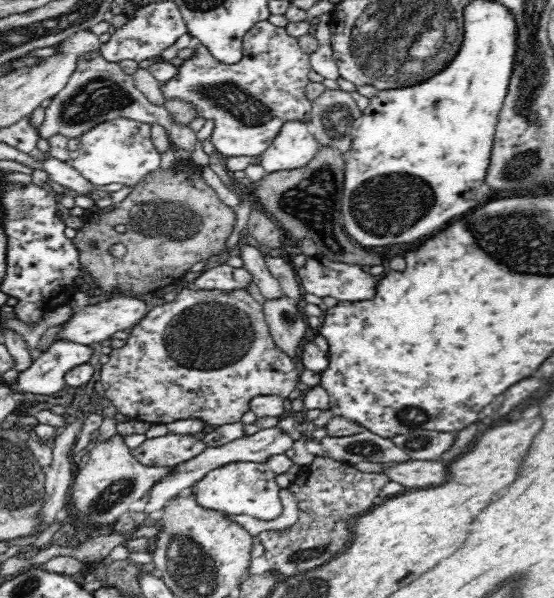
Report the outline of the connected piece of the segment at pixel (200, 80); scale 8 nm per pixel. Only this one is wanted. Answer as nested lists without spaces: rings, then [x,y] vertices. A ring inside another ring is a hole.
[[[268,19],[260,21],[252,26],[252,28],[250,28],[243,37],[242,45],[243,54],[240,62],[237,62],[236,65],[226,65],[214,58],[204,45],[195,41],[192,46],[196,50],[196,54],[179,66],[178,72],[173,78],[160,84],[160,91],[162,91],[165,101],[168,99],[184,99],[184,101],[192,103],[192,107],[196,107],[196,117],[201,116],[204,117],[205,120],[212,119],[212,121],[214,121],[214,128],[210,139],[212,143],[214,143],[214,147],[216,147],[219,154],[223,154],[228,157],[251,156],[257,159],[270,146],[270,144],[272,144],[272,140],[274,140],[276,134],[280,132],[280,128],[282,128],[284,124],[290,122],[290,120],[299,120],[300,122],[306,123],[310,122],[310,110],[312,110],[313,101],[310,101],[306,96],[306,89],[310,82],[308,74],[310,74],[310,70],[312,70],[312,65],[310,64],[310,55],[302,51],[298,40],[296,38],[292,38],[292,36],[288,36],[285,28],[274,26],[274,24],[272,24]]]

